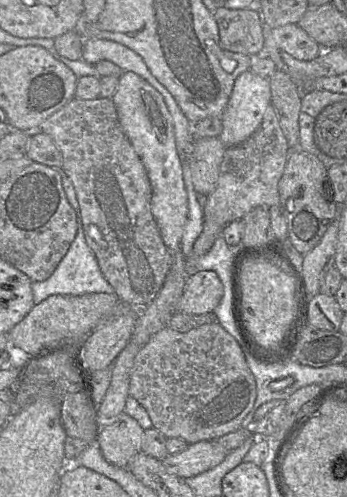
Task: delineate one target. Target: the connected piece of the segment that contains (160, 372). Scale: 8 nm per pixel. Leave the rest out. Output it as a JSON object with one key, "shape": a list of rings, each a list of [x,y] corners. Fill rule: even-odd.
{"shape":[[[219,323],[206,324],[188,332],[178,332],[170,327],[163,327],[155,333],[138,351],[130,376],[129,395],[135,398],[148,412],[153,427],[167,438],[181,438],[188,444],[205,440],[216,440],[242,426],[242,421],[252,409],[256,396],[256,381],[249,369],[245,355],[239,343]]]}

